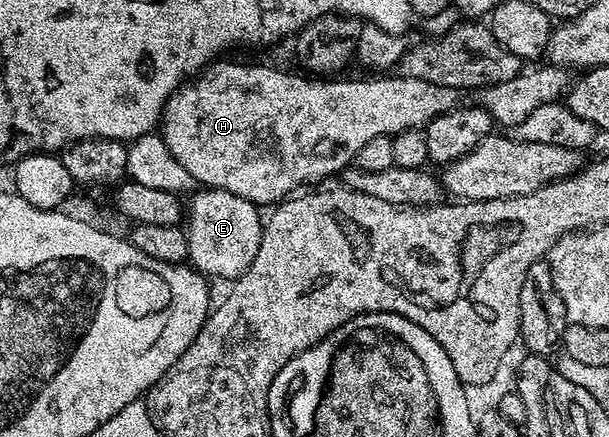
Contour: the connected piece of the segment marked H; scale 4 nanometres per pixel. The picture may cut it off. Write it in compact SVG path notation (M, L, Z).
M215 61L201 71L200 76L187 81L175 90L174 95L166 102L164 125L161 127L160 134L166 140L166 147L180 160L180 164L184 164L184 168L188 168L188 172L193 176L195 183L206 188L218 187L230 193L235 193L236 196L243 197L244 200L252 202L258 208L260 206L270 208L291 197L297 191L294 190L297 186L306 186L309 182L322 184L325 183L322 182L325 178L330 178L333 174L336 174L336 176L341 175L355 161L357 154L370 140L375 140L376 137L391 137L402 134L406 130L417 130L425 127L426 123L454 109L460 102L459 91L447 86L437 86L431 82L424 81L422 78L370 76L367 82L338 82L342 80L315 80L310 76L301 78L298 74L285 74L284 71L277 70L274 66L245 66L242 62L222 61Z

